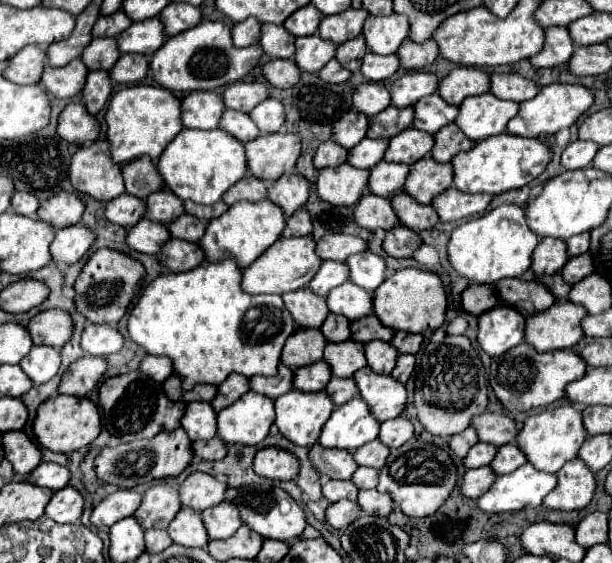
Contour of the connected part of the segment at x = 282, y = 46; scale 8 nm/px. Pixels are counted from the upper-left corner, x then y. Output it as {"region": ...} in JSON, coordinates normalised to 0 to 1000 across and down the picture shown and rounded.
{"region":[[[440,41],[430,44],[423,80],[430,94],[440,98],[443,105],[475,105],[482,94],[479,76],[482,66],[475,66],[475,59],[469,59],[459,44],[440,44]]]}

